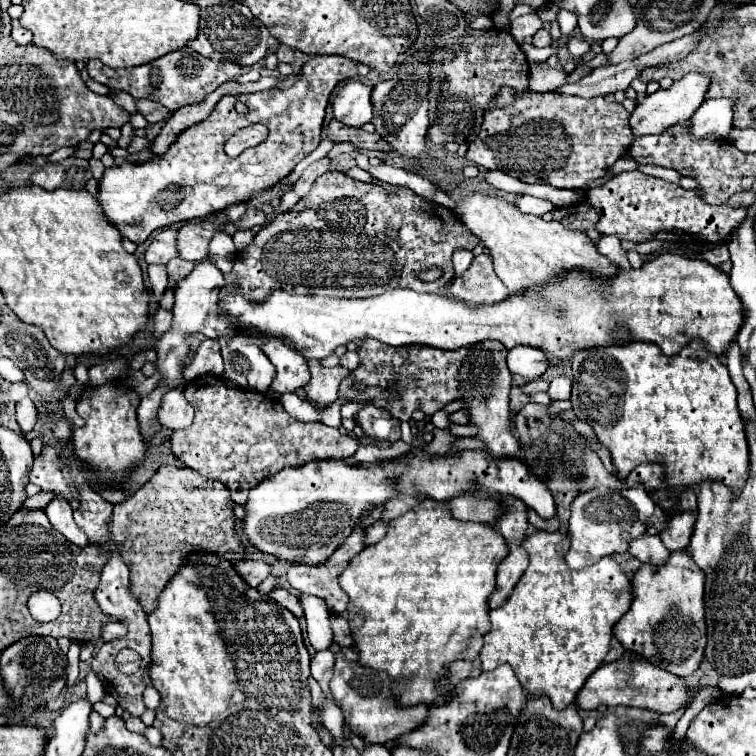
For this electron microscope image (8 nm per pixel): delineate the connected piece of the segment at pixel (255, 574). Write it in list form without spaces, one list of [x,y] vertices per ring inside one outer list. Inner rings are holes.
[[[234,561],[234,567],[238,569],[238,575],[250,585],[250,587],[258,587],[268,575],[270,575],[270,565],[266,565],[264,561]]]

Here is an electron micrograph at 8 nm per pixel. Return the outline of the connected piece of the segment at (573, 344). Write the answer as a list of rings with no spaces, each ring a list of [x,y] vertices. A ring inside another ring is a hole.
[[[604,235],[600,239],[600,253],[608,259],[616,259],[620,271],[614,279],[600,279],[596,275],[586,273],[566,273],[566,277],[560,277],[558,281],[542,285],[542,289],[536,289],[532,293],[514,295],[504,299],[504,303],[470,309],[460,301],[446,299],[442,295],[432,293],[416,293],[412,289],[390,289],[378,297],[370,299],[330,299],[320,295],[292,295],[284,293],[280,289],[272,291],[262,303],[252,303],[244,299],[240,293],[232,291],[226,295],[226,299],[220,303],[222,315],[228,317],[234,325],[250,331],[250,333],[264,333],[264,335],[282,335],[296,343],[296,349],[306,359],[324,359],[338,345],[346,345],[354,339],[378,339],[386,345],[430,345],[438,349],[458,349],[476,345],[482,341],[500,341],[506,349],[512,349],[516,345],[530,345],[536,349],[542,349],[550,357],[570,357],[576,351],[592,349],[608,345],[610,341],[622,345],[628,341],[616,341],[610,337],[610,329],[624,327],[630,331],[630,337],[634,341],[646,341],[656,343],[666,355],[678,355],[692,339],[700,339],[706,349],[714,355],[724,355],[724,351],[734,343],[738,329],[742,327],[742,301],[738,301],[738,295],[734,289],[730,289],[730,277],[716,265],[710,265],[704,259],[690,259],[676,253],[664,253],[658,255],[658,259],[644,263],[640,269],[632,269],[626,251],[620,247],[620,239],[612,235]]]

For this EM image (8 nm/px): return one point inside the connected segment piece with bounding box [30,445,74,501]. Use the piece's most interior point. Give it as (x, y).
(47, 474)

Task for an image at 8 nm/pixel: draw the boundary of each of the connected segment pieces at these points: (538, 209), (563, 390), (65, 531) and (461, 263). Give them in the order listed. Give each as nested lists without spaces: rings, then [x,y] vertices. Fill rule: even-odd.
[[[522,195],[520,199],[516,199],[514,205],[518,207],[518,211],[528,213],[528,215],[536,215],[536,217],[542,217],[544,213],[554,209],[554,205],[550,201],[538,199],[538,197],[532,197],[532,195]]]
[[[564,375],[554,377],[552,383],[550,383],[550,389],[548,389],[548,395],[552,397],[552,401],[568,399],[570,397],[570,379],[564,377]]]
[[[52,499],[44,511],[46,511],[50,523],[54,525],[54,529],[60,531],[68,541],[72,541],[78,547],[88,545],[88,537],[82,533],[82,529],[72,519],[72,507],[68,501]]]
[[[458,249],[454,251],[454,257],[452,257],[452,263],[454,263],[454,269],[456,269],[456,277],[460,277],[472,263],[474,255],[472,251],[466,251],[466,249]]]

